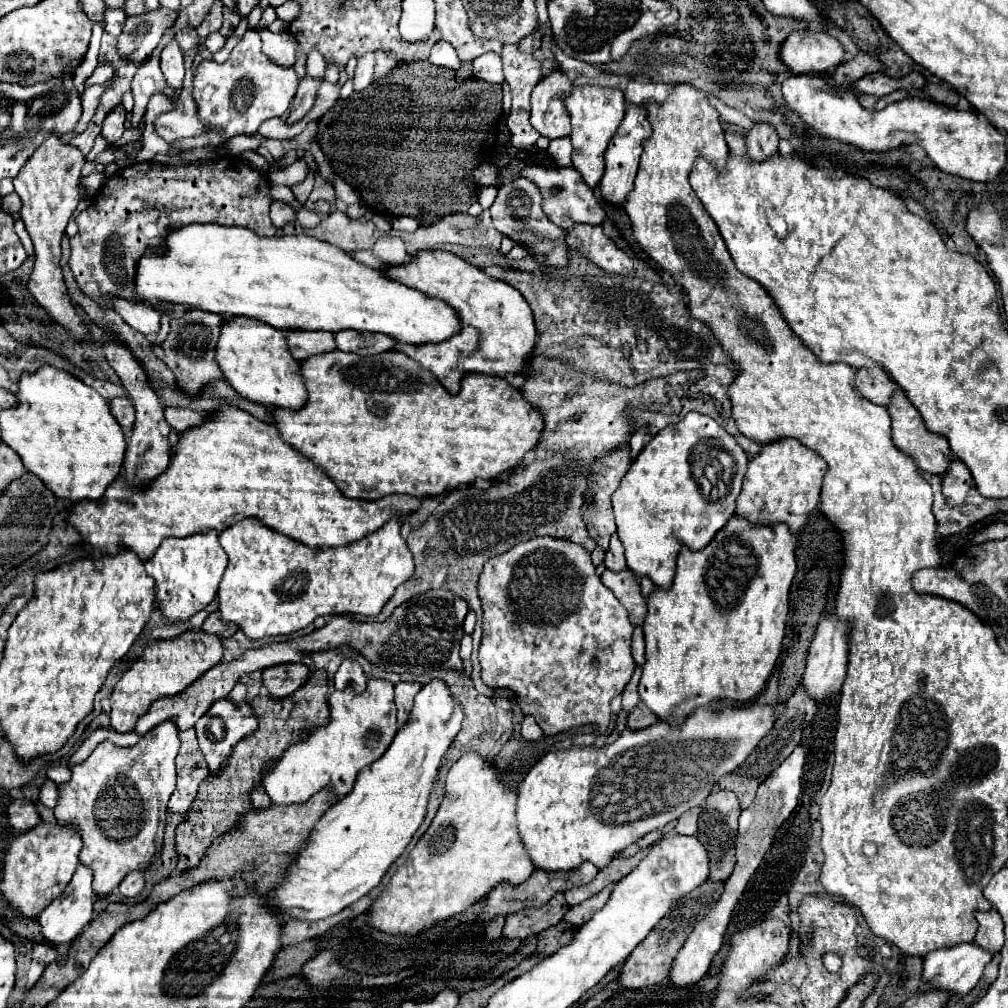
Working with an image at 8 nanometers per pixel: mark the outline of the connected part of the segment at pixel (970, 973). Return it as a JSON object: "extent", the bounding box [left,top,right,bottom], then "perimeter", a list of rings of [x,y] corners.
{"extent":[922,943,992,999],"perimeter":[[[964,943],[964,945],[956,945],[956,947],[948,947],[948,949],[936,949],[924,957],[922,981],[930,983],[934,989],[946,991],[950,995],[950,999],[964,997],[976,987],[976,983],[980,981],[982,971],[990,963],[990,959],[992,959],[992,955],[974,943]]]}

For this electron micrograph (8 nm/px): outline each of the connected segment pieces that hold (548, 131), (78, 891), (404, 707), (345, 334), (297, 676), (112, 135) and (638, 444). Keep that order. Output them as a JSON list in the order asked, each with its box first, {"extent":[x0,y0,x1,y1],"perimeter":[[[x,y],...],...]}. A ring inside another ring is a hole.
[{"extent":[530,69,574,139],"perimeter":[[[554,69],[538,81],[532,91],[530,123],[540,135],[548,139],[570,135],[570,121],[564,101],[568,93],[572,93],[572,87],[574,85],[568,73],[562,69]]]},{"extent":[38,865,94,943],"perimeter":[[[78,865],[72,881],[66,885],[64,893],[60,897],[56,897],[56,901],[52,901],[40,915],[38,921],[42,925],[42,933],[50,943],[70,943],[74,941],[82,929],[92,921],[92,903],[94,903],[94,893],[92,893],[92,869],[88,869],[86,865]]]},{"extent":[396,681,422,725],"perimeter":[[[400,681],[396,685],[396,707],[398,707],[398,725],[404,725],[408,719],[408,713],[412,709],[412,701],[416,693],[422,689],[420,683],[404,683]]]},{"extent":[334,329,394,355],"perimeter":[[[342,329],[340,333],[334,333],[336,347],[340,351],[350,351],[358,355],[376,355],[390,351],[394,347],[394,339],[382,333],[360,333],[354,329]]]},{"extent":[262,663,308,697],"perimeter":[[[304,663],[276,665],[262,671],[262,681],[272,697],[288,697],[294,693],[308,677],[308,667]]]},{"extent":[102,103,126,143],"perimeter":[[[118,103],[104,119],[102,123],[102,135],[114,143],[116,139],[122,137],[122,131],[124,131],[124,119],[126,119],[126,109],[122,103]]]},{"extent":[630,427,652,461],"perimeter":[[[644,427],[636,431],[630,439],[630,458],[632,461],[636,459],[638,453],[645,447],[646,443],[652,438],[649,435],[648,428]]]}]

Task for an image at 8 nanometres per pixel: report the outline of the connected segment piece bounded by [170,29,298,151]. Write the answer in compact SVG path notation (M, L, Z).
M248 29L242 39L238 41L238 45L232 49L228 61L224 61L222 65L216 65L216 61L212 59L204 59L196 71L194 71L194 99L198 103L198 115L204 121L206 127L210 127L208 135L200 135L200 137L192 137L192 139L178 139L174 143L170 143L174 149L178 151L188 151L188 149L198 149L204 145L220 145L222 141L234 137L234 135L250 135L254 133L262 121L270 119L270 117L282 117L294 95L298 89L298 73L294 67L280 67L278 63L274 63L266 53L262 53L262 39L254 29Z

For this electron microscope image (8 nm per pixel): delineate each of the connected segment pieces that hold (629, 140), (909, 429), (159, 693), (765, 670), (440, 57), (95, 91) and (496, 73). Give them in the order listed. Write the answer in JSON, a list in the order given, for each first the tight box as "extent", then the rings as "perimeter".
[{"extent":[600,103,652,205],"perimeter":[[[630,103],[628,109],[626,109],[626,117],[622,119],[616,135],[612,137],[608,149],[606,149],[606,171],[604,171],[604,177],[600,179],[600,193],[606,201],[614,203],[614,205],[622,205],[626,195],[632,191],[634,187],[634,177],[636,177],[636,171],[638,171],[638,159],[644,151],[644,145],[642,141],[646,141],[648,137],[652,135],[652,127],[648,123],[648,111],[644,105],[634,105]]]},{"extent":[888,389,952,475],"perimeter":[[[898,389],[894,395],[892,395],[892,401],[888,405],[888,413],[892,417],[892,437],[894,437],[894,445],[904,451],[906,455],[910,455],[914,459],[914,463],[924,469],[924,471],[930,471],[930,473],[936,473],[936,475],[942,475],[944,469],[948,469],[950,461],[952,461],[952,453],[950,453],[950,445],[948,445],[948,439],[942,437],[942,435],[936,435],[932,431],[926,429],[920,413],[916,411],[916,407],[908,401],[908,397],[904,397],[904,391]]]},{"extent":[110,629,222,733],"perimeter":[[[202,629],[196,631],[184,631],[176,639],[152,639],[146,647],[140,659],[134,661],[134,665],[120,677],[116,683],[110,701],[112,701],[112,713],[110,713],[110,725],[118,733],[128,733],[140,713],[146,713],[150,703],[164,697],[164,695],[176,695],[180,689],[186,689],[192,685],[202,673],[206,673],[210,667],[218,665],[222,661],[222,641],[214,633],[206,633]]]},{"extent":[638,515,796,723],"perimeter":[[[732,515],[728,525],[724,525],[724,529],[720,529],[720,533],[716,533],[716,537],[704,549],[694,551],[694,549],[688,549],[682,545],[682,549],[678,553],[678,569],[676,569],[672,587],[670,589],[654,587],[646,599],[648,615],[642,625],[644,639],[646,639],[646,663],[644,663],[644,671],[640,677],[638,693],[640,693],[640,699],[650,707],[650,711],[654,711],[664,721],[676,723],[676,721],[682,721],[696,707],[706,705],[712,699],[738,699],[738,701],[754,699],[764,689],[764,685],[766,685],[768,677],[772,675],[774,665],[780,657],[780,651],[782,651],[782,637],[784,637],[784,629],[786,629],[784,623],[786,623],[786,615],[788,615],[788,591],[790,591],[794,575],[796,575],[796,539],[786,525],[758,525],[758,523],[746,521],[740,515]]]},{"extent":[428,39,460,69],"perimeter":[[[442,39],[432,47],[428,61],[438,67],[450,67],[450,69],[460,67],[460,59],[456,55],[456,49],[448,41],[442,41]]]},{"extent":[64,85,104,141],"perimeter":[[[94,85],[94,87],[88,87],[86,91],[84,91],[84,95],[82,95],[82,119],[78,121],[78,125],[76,125],[76,129],[72,131],[72,133],[68,133],[68,135],[64,135],[66,137],[66,141],[70,141],[76,133],[82,133],[82,129],[88,125],[88,121],[92,119],[92,115],[94,115],[94,111],[96,111],[96,107],[98,107],[98,97],[104,93],[104,85]]]},{"extent":[472,53,504,83],"perimeter":[[[484,53],[480,57],[476,57],[472,61],[474,65],[474,77],[478,79],[484,79],[488,83],[504,83],[504,75],[502,75],[502,61],[500,61],[500,55],[498,53]]]}]

